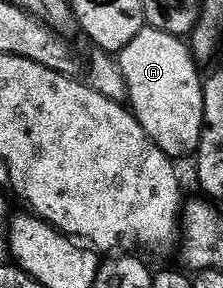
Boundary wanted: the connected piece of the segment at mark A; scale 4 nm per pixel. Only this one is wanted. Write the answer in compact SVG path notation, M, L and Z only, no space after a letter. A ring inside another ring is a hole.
M146 24L124 48L117 51L116 61L120 72L126 81L126 98L129 109L132 111L140 128L172 160L186 158L195 153L198 148L198 141L202 135L202 125L204 124L204 96L202 95L203 75L198 74L199 63L196 61L189 45L179 35L169 34L160 28Z

